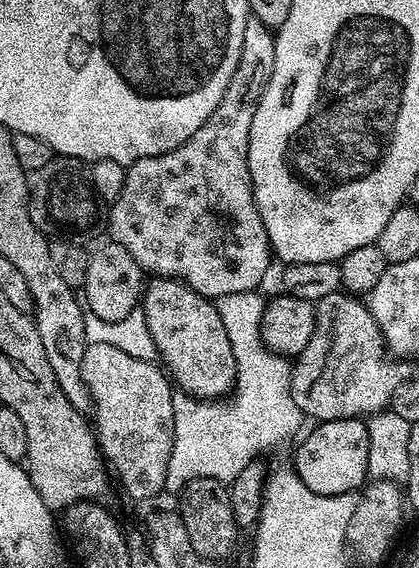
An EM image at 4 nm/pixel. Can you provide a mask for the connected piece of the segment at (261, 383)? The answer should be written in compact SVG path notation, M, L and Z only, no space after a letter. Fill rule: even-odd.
M257 290L234 293L234 299L230 299L230 319L234 319L232 353L238 366L238 381L232 394L217 401L203 401L181 389L175 390L174 448L168 461L167 492L181 492L186 484L197 479L215 479L228 485L247 465L261 456L258 455L261 451L270 451L303 430L302 410L296 405L296 401L292 401L290 392L291 360L269 351L262 340L262 314L266 303L258 294Z

